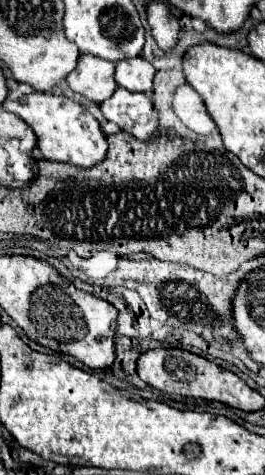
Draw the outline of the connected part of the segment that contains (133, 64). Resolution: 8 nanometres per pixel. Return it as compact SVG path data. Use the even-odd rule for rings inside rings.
M141 56L125 58L115 64L115 82L131 92L149 92L155 68Z

